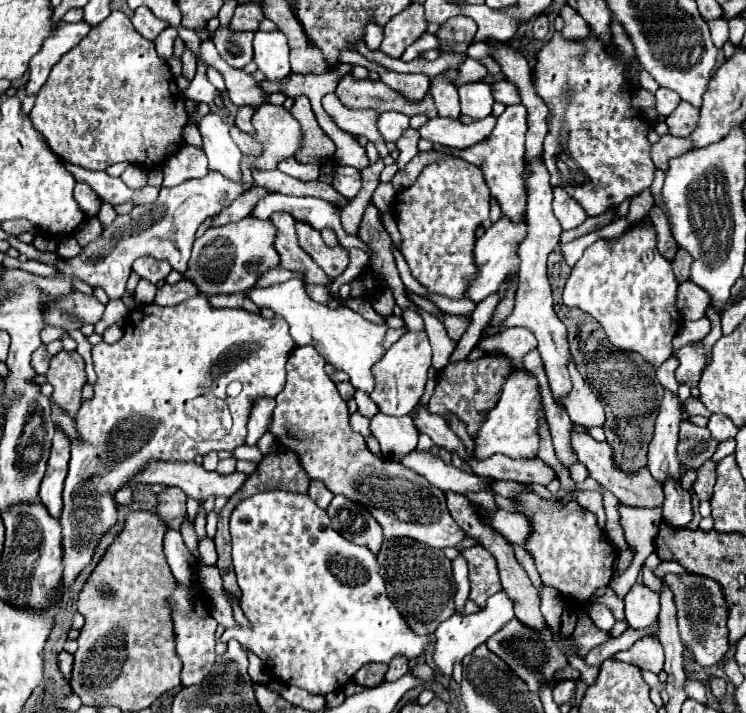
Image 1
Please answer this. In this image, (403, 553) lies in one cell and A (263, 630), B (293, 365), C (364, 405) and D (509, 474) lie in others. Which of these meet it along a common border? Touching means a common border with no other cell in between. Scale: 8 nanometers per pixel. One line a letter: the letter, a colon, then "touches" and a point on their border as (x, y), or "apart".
A: touches (394, 603)
B: touches (415, 540)
C: apart
D: apart

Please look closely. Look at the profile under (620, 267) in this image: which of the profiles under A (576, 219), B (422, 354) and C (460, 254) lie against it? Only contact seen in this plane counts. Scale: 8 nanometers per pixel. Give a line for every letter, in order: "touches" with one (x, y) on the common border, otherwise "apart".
A: apart
B: apart
C: apart

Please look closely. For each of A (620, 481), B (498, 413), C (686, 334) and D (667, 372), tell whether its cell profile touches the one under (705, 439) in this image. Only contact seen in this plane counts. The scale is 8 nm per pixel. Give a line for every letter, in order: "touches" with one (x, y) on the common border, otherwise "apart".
A: apart
B: apart
C: apart
D: apart

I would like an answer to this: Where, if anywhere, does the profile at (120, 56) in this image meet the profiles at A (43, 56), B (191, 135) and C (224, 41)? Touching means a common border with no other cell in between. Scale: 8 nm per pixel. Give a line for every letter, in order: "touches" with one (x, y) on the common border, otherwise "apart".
A: touches (60, 58)
B: touches (182, 132)
C: apart

